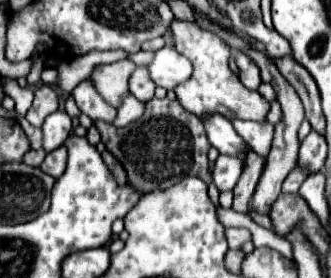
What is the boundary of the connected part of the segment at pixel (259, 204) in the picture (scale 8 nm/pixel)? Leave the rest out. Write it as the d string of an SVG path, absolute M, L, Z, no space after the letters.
M198 20L198 24L200 24L202 28L214 30L214 32L216 32L216 34L218 34L228 46L232 46L234 50L244 50L244 52L246 52L246 54L258 64L258 68L260 68L260 76L262 76L262 82L268 82L268 84L274 88L274 92L276 92L276 100L278 100L280 106L282 106L282 120L276 124L274 140L272 140L272 150L270 150L270 154L268 154L268 160L266 160L266 166L264 166L264 174L260 176L260 182L258 182L258 186L256 186L256 192L254 192L254 198L252 198L252 208L254 208L256 212L260 212L260 214L268 214L270 206L272 206L272 204L276 202L276 198L280 196L280 186L282 186L284 178L286 178L286 176L294 170L294 166L296 166L298 148L300 148L298 128L300 128L300 122L304 120L304 108L302 108L302 102L300 102L298 94L294 92L294 88L292 88L292 86L284 80L284 76L278 72L278 68L276 68L276 66L274 66L264 54L252 50L252 48L248 46L248 42L246 42L242 36L238 36L238 34L234 34L234 32L222 28L222 26L216 26L216 24L212 24L210 20L204 20L204 22Z

